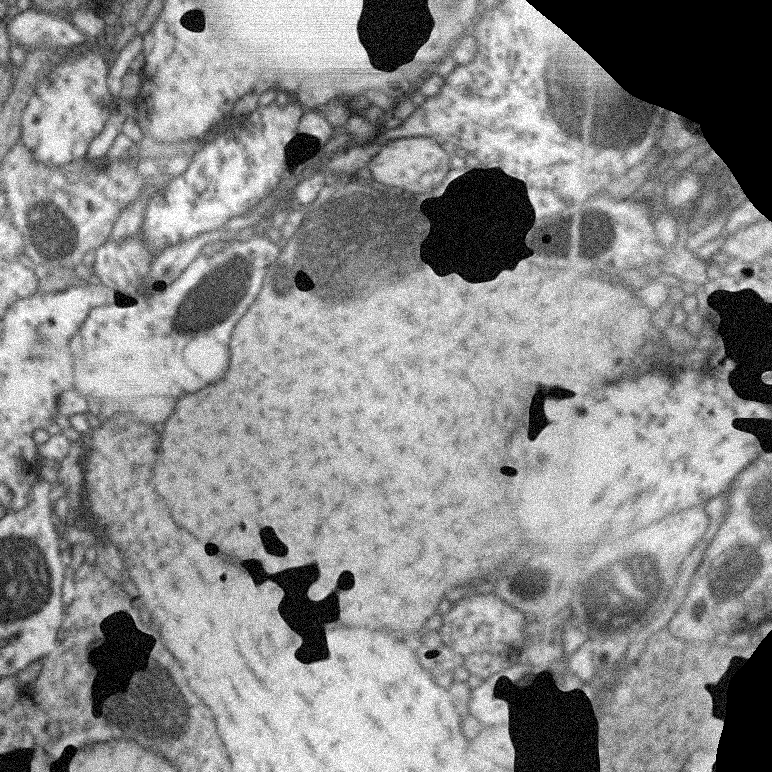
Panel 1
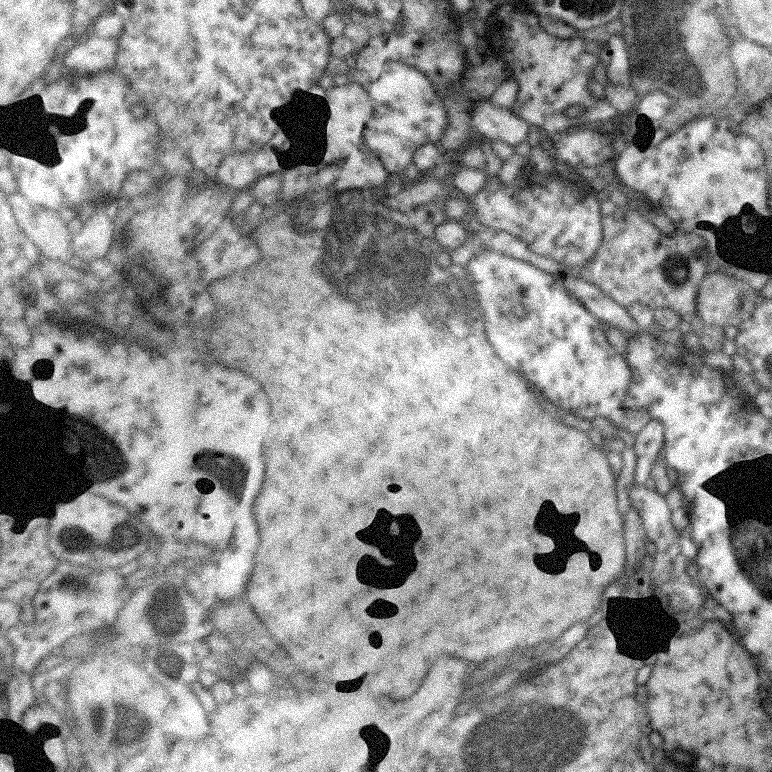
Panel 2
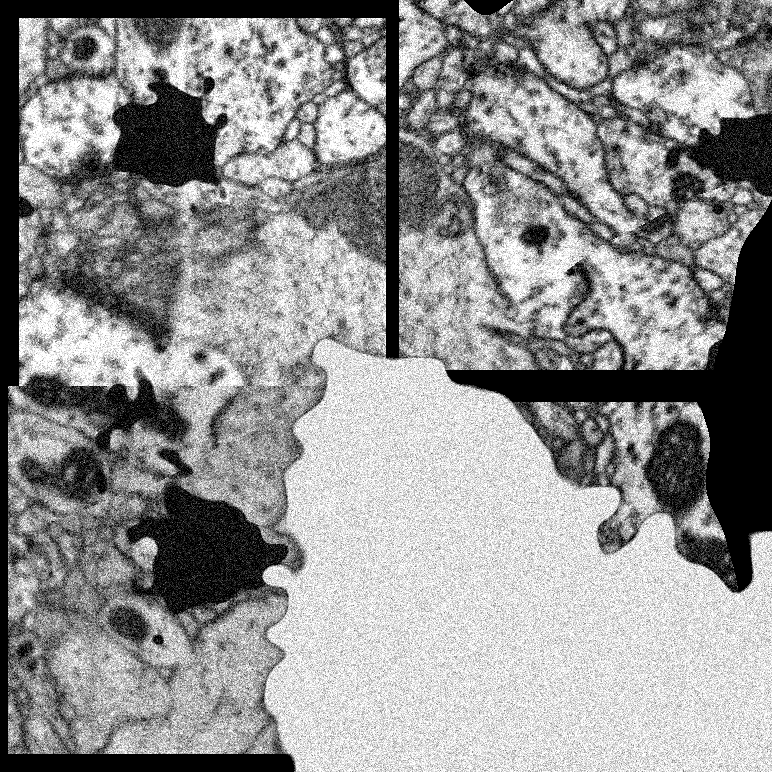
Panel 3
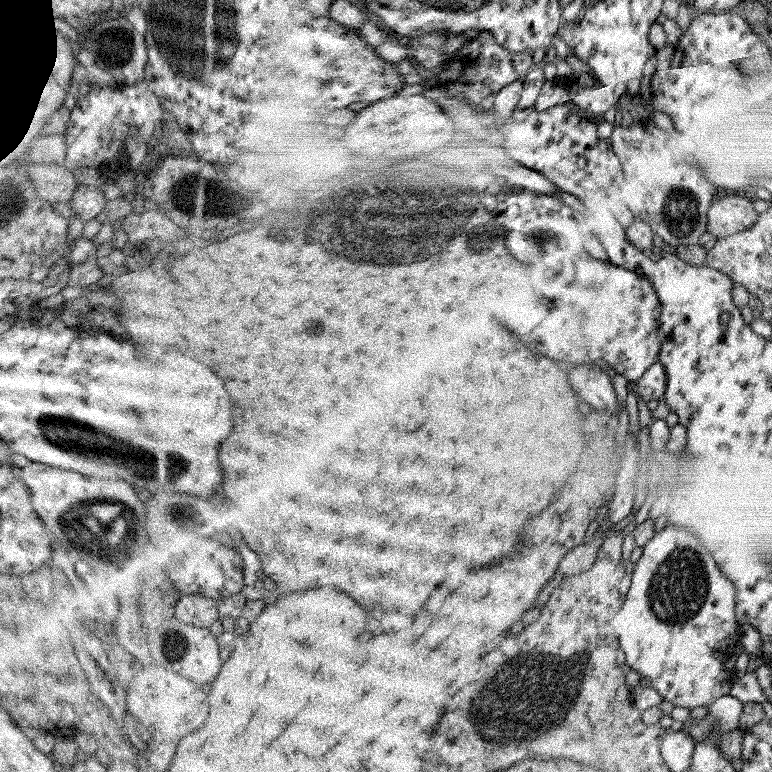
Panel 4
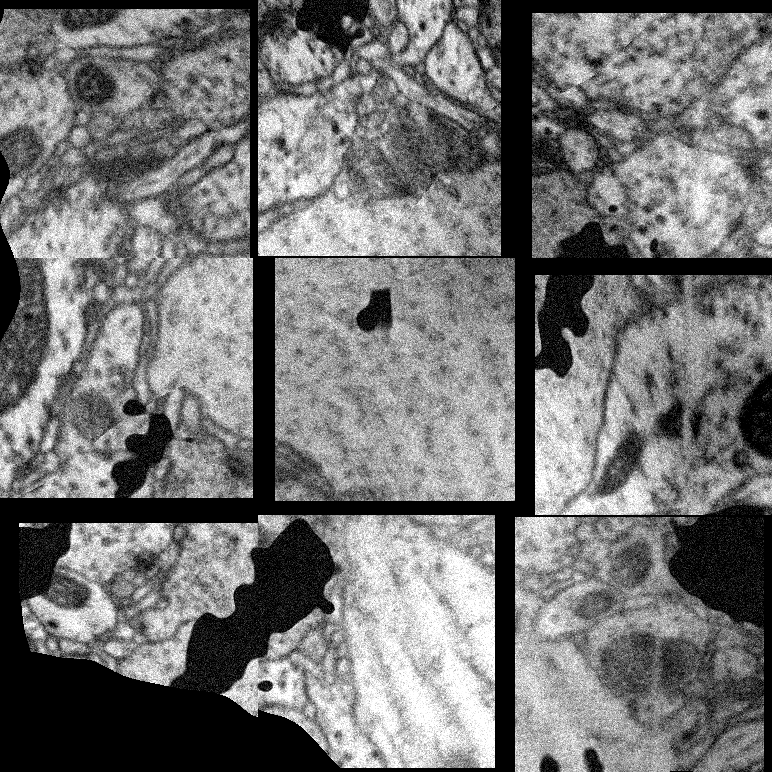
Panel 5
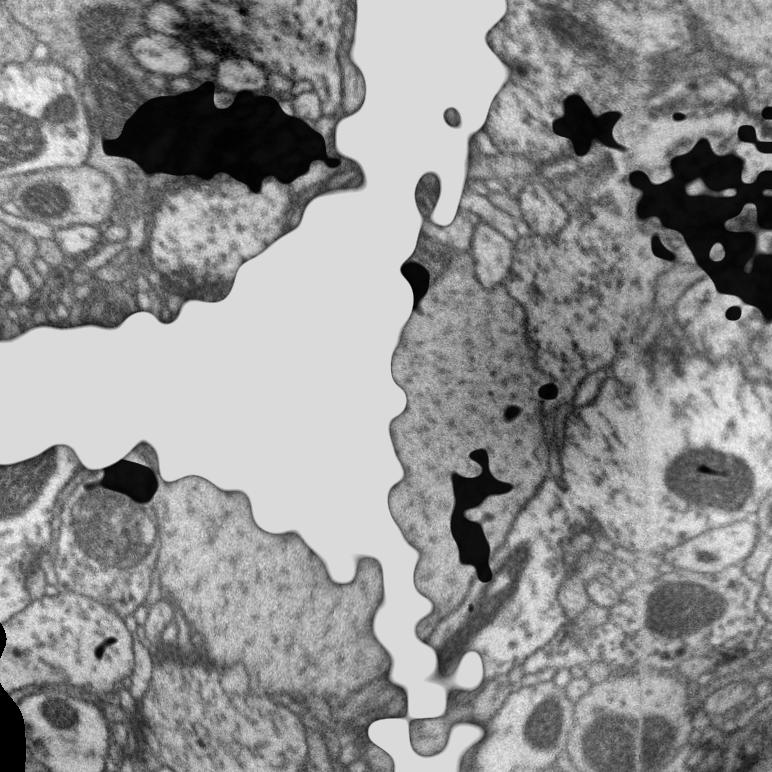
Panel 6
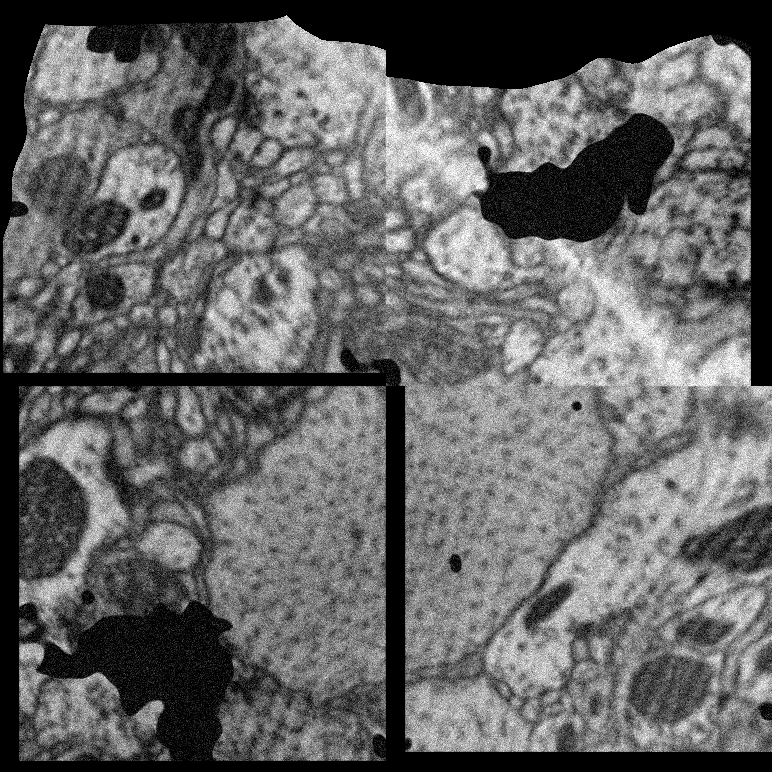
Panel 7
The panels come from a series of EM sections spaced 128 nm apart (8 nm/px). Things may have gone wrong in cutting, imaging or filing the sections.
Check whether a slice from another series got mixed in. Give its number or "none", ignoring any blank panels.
none

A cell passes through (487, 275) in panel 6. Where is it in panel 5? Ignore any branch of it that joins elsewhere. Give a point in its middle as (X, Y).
(578, 147)

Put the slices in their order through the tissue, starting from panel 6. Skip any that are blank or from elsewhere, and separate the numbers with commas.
6, 7, 5, 2, 3, 4, 1

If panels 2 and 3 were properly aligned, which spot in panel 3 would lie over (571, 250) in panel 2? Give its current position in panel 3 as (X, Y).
(570, 157)

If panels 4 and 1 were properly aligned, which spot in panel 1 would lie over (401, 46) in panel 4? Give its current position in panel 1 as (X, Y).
(422, 81)

